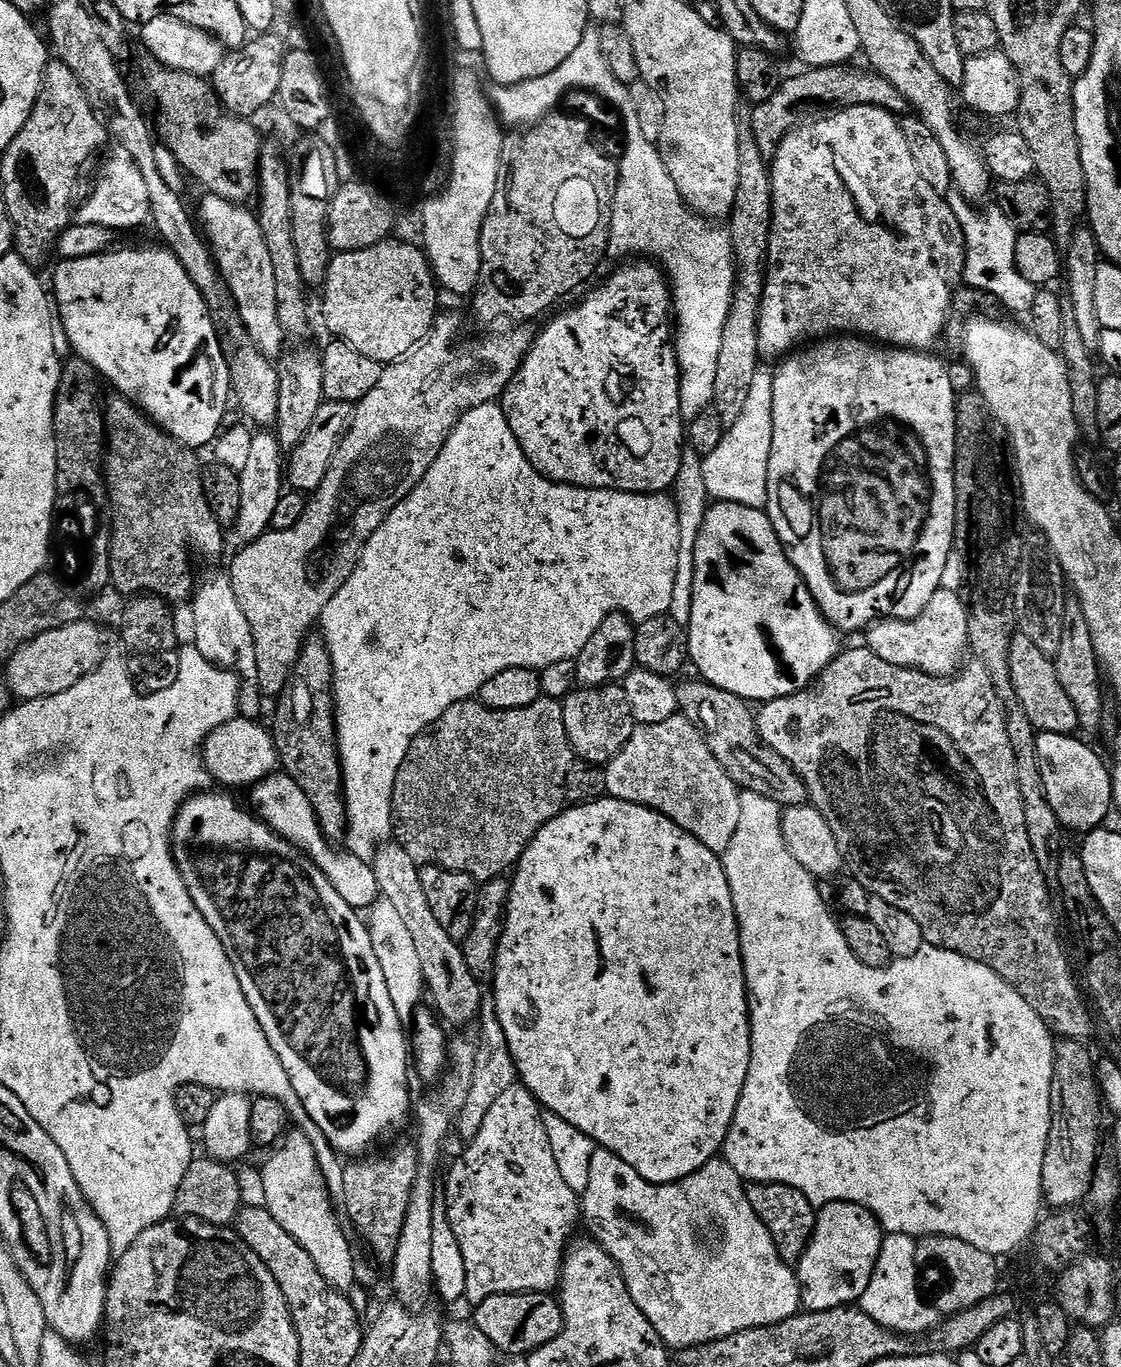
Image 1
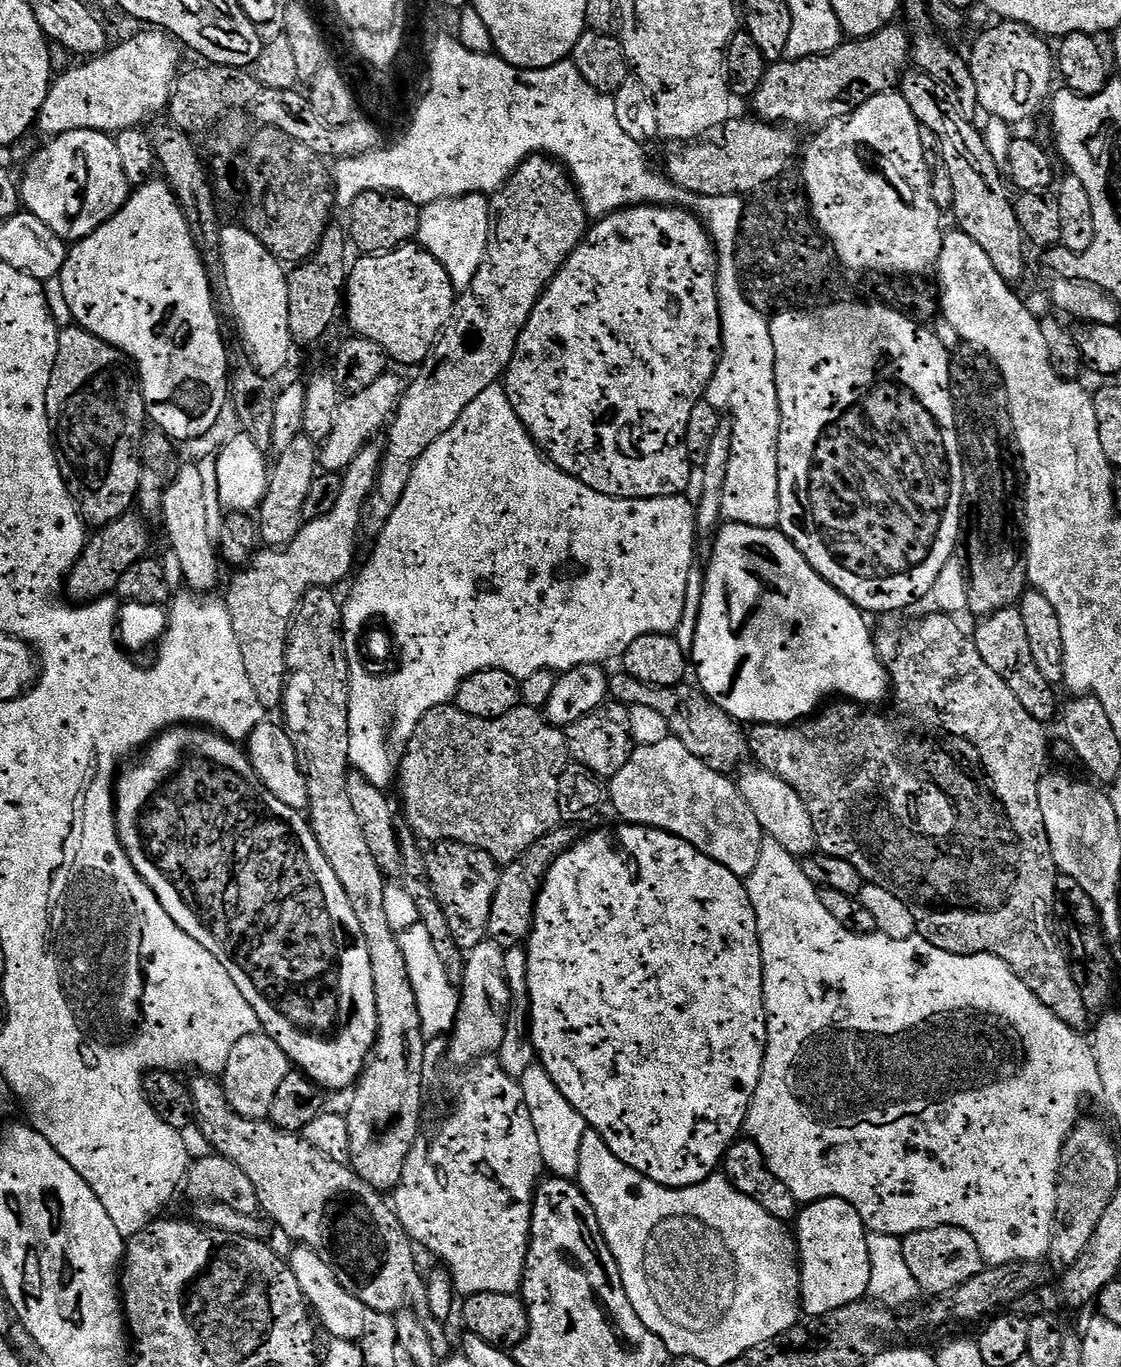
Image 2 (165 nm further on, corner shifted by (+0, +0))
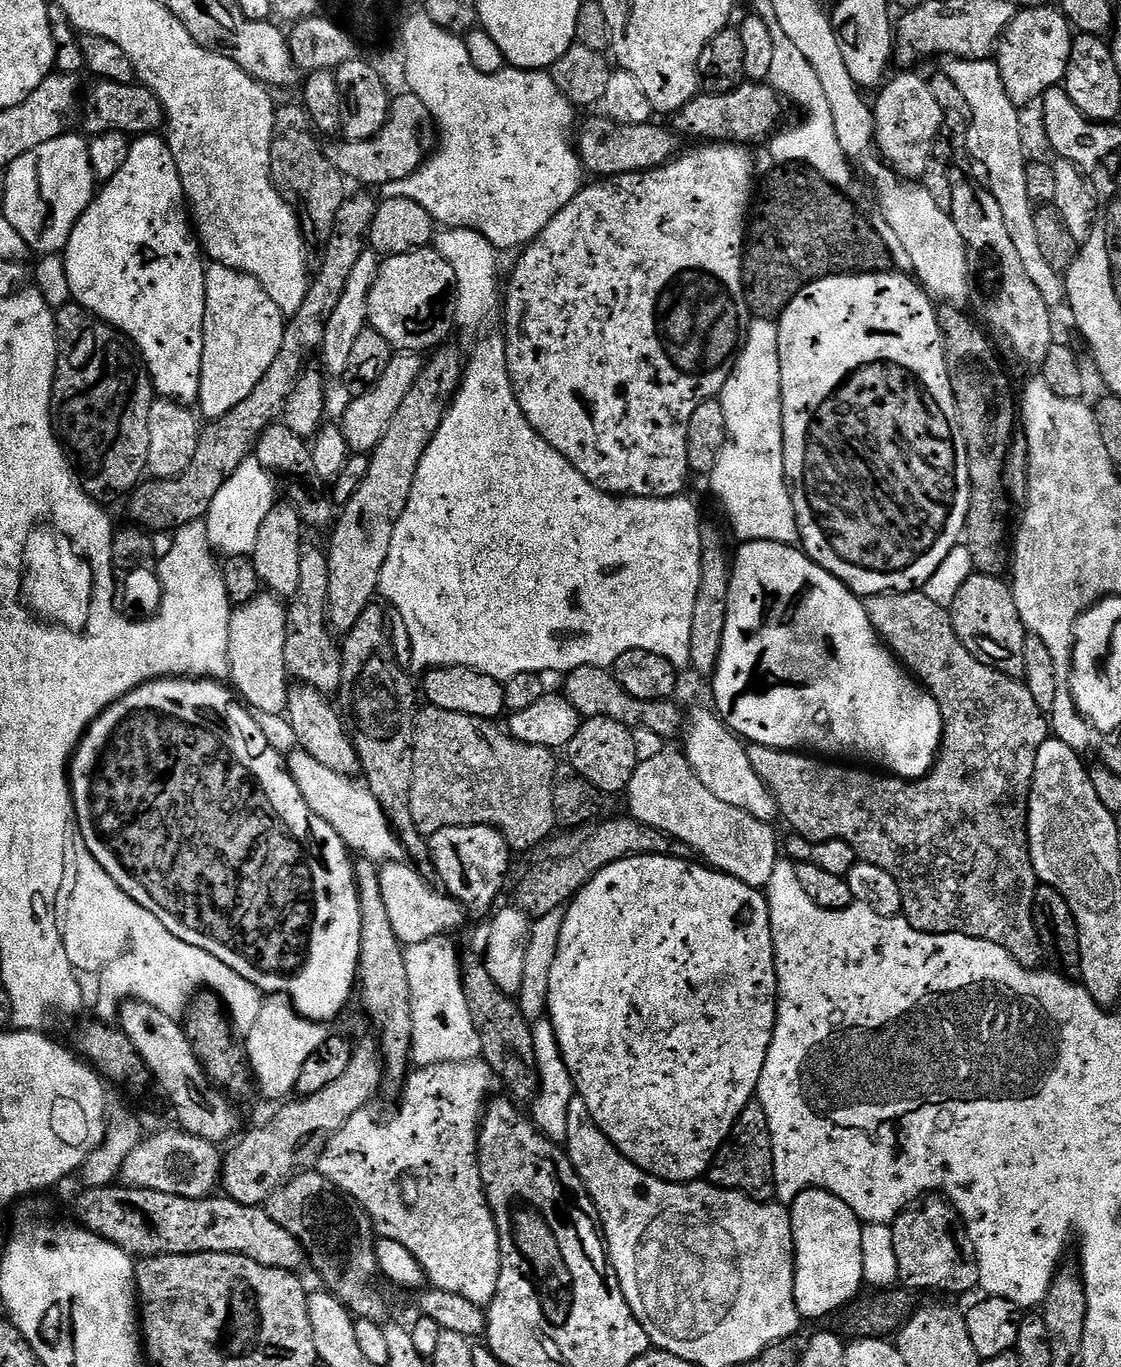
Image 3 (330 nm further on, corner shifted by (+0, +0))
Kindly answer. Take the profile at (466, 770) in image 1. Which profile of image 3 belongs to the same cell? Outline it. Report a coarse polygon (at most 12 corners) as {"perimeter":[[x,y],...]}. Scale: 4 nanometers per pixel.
{"perimeter":[[416,714],[410,814],[427,838],[558,825],[557,753],[496,720]]}

